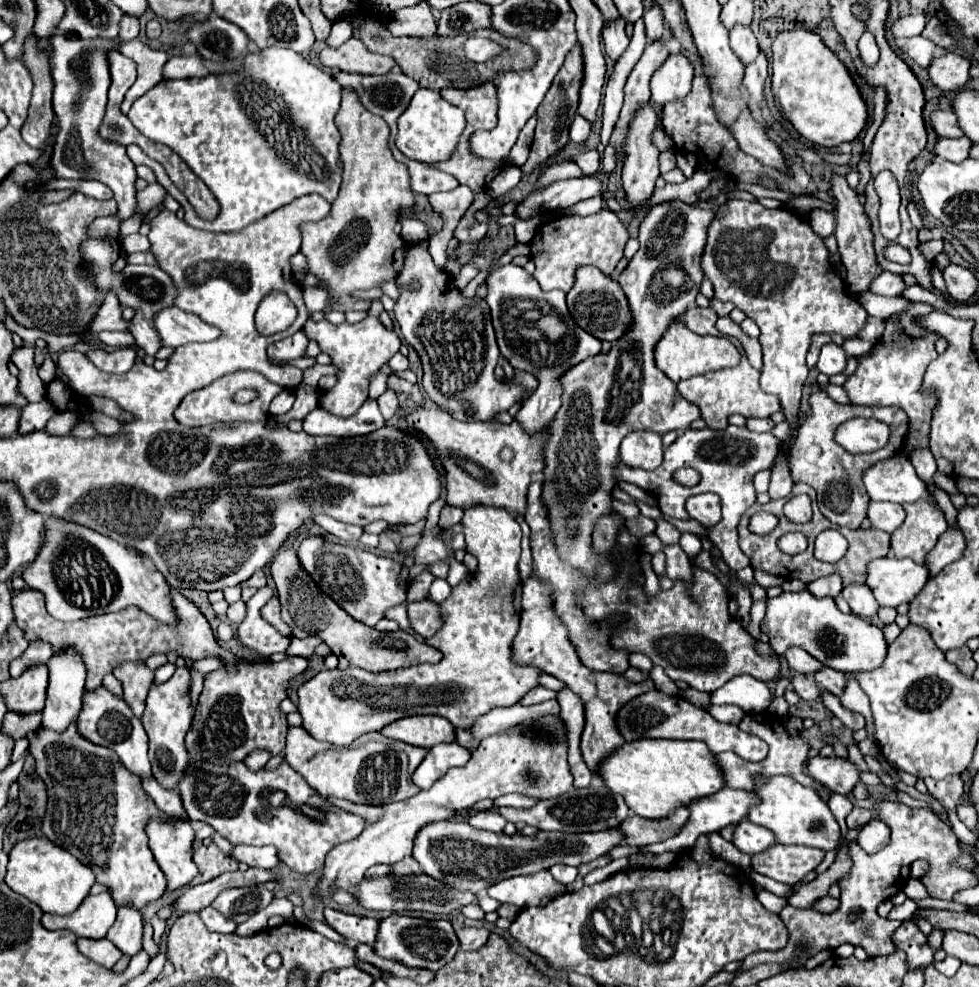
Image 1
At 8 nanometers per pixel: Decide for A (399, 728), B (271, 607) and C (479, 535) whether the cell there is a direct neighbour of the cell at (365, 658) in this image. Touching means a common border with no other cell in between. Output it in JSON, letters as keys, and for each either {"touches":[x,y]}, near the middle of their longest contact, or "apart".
{"A":"apart","B":{"touches":[283,619]},"C":{"touches":[393,669]}}

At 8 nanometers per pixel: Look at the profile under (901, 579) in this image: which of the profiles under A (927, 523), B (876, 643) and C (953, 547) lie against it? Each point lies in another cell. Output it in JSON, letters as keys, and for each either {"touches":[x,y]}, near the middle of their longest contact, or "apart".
{"A":{"touches":[907,558]},"B":"apart","C":{"touches":[926,569]}}

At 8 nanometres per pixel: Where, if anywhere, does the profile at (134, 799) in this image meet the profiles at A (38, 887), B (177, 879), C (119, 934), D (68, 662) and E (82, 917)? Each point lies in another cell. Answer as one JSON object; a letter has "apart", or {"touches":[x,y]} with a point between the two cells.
{"A":{"touches":[71,854]},"B":{"touches":[152,852]},"C":{"touches":[130,907]},"D":{"touches":[55,731]},"E":{"touches":[112,899]}}

